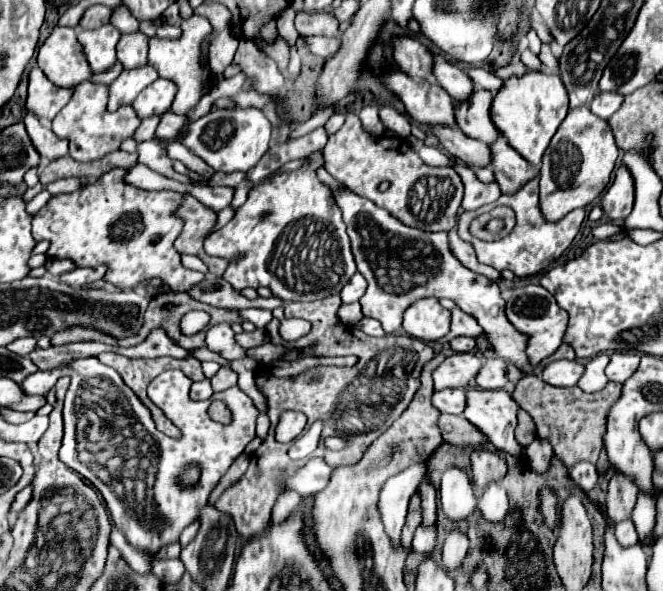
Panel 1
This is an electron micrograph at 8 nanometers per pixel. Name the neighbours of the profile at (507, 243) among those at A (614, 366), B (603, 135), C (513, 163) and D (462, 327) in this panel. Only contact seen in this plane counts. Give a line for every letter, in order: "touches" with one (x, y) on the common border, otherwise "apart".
A: apart
B: touches (542, 210)
C: touches (519, 187)
D: apart

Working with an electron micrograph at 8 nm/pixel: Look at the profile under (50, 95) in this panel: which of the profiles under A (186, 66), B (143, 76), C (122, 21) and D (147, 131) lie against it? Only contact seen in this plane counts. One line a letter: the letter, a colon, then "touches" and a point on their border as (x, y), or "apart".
A: apart
B: apart
C: apart
D: apart

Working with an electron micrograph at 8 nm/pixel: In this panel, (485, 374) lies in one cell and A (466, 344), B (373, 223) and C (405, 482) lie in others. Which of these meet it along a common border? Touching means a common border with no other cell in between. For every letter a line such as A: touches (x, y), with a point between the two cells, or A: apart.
A: apart
B: touches (501, 358)
C: apart

